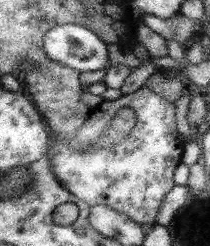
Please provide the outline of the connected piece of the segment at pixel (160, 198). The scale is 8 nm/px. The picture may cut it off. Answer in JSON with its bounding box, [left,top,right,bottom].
[49,86,185,224]

